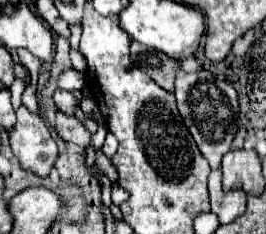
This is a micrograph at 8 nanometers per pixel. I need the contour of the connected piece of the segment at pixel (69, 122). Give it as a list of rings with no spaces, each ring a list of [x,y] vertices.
[[[57,111],[57,115],[55,115],[55,131],[63,141],[75,143],[75,145],[81,145],[81,147],[87,147],[89,141],[91,141],[91,135],[81,125],[81,121],[75,119],[75,117],[69,117],[61,111]]]

